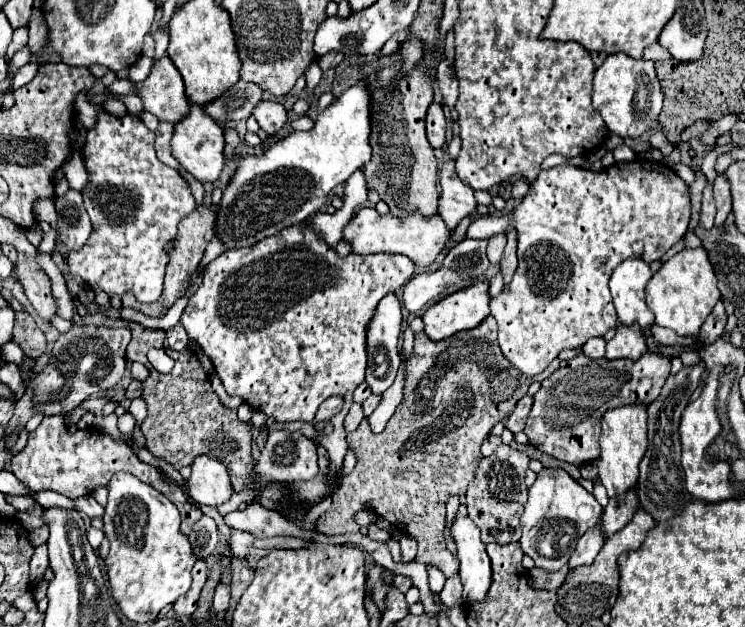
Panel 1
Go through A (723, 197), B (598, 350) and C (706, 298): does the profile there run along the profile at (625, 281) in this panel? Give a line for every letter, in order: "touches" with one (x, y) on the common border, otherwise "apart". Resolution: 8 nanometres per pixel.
A: apart
B: apart
C: touches (646, 300)

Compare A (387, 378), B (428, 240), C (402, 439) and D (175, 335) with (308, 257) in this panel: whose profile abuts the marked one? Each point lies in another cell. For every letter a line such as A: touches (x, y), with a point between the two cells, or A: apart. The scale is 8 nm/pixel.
A: touches (367, 329)
B: touches (387, 252)
C: touches (346, 439)
D: touches (185, 330)

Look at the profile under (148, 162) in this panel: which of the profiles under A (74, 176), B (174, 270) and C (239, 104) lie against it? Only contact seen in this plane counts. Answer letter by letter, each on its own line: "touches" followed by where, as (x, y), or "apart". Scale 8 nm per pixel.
A: touches (86, 171)
B: touches (161, 291)
C: apart

